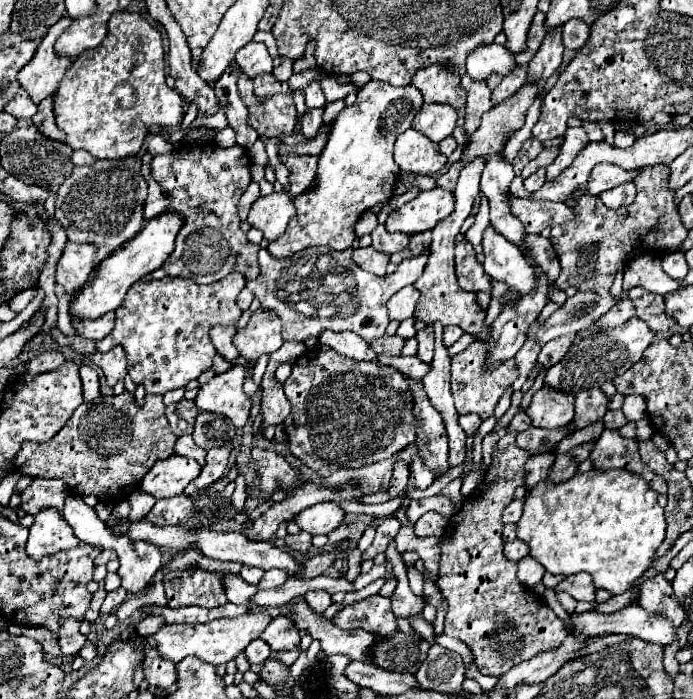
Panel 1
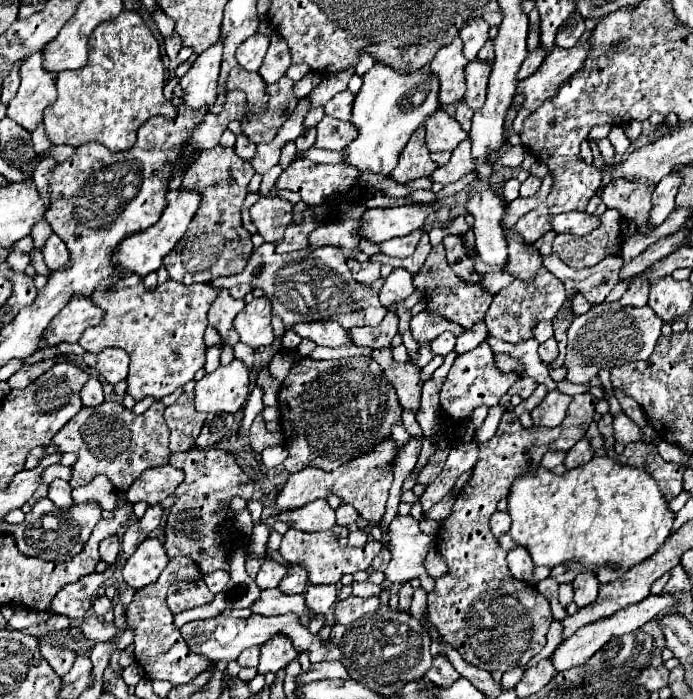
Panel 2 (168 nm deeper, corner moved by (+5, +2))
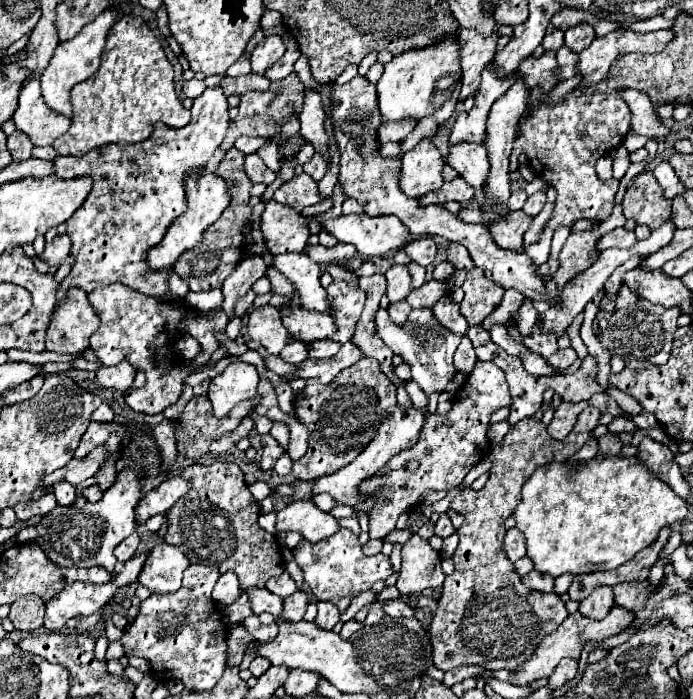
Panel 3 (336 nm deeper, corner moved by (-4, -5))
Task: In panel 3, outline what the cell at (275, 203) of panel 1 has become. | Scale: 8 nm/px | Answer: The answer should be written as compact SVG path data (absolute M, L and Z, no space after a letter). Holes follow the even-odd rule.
M272 199L266 203L262 213L262 235L272 255L288 251L302 253L310 237L310 229L308 221L298 211L292 211L292 207L280 205Z

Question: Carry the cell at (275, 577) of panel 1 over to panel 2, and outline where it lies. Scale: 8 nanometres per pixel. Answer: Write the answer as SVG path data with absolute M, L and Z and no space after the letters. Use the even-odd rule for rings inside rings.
M265 560L265 564L261 566L261 570L257 572L257 586L259 588L277 588L277 584L281 582L281 578L287 574L287 566L275 562L275 560Z

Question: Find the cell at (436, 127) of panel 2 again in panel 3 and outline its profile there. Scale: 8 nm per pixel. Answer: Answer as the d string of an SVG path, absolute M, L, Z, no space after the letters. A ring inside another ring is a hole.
M456 143L450 145L446 163L456 169L474 189L474 199L478 203L484 203L482 183L488 177L488 157L486 149L480 143Z

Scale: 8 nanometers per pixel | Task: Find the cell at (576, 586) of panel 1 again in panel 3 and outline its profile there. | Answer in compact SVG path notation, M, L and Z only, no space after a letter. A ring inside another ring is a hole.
M596 587L586 599L580 601L580 613L588 619L604 619L614 605L612 587Z

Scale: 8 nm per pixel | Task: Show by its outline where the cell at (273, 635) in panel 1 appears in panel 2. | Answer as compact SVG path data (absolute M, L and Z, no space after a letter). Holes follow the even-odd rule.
M273 636L267 644L261 646L261 660L257 666L257 674L279 672L287 668L287 664L295 658L295 648L283 636Z

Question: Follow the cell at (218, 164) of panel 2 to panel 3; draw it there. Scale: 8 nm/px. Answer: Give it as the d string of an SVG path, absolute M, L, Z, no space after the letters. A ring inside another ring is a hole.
M232 147L226 153L226 157L220 161L216 175L220 175L228 185L230 205L228 205L228 209L224 209L224 213L220 215L216 225L210 225L204 231L200 245L190 249L188 253L182 253L178 257L178 261L174 263L174 271L178 273L178 277L182 281L188 283L190 291L208 291L214 287L222 287L224 279L236 269L236 263L240 263L240 259L246 253L246 245L244 245L246 237L244 237L242 229L250 221L250 215L252 215L252 207L248 201L250 201L250 189L254 183L248 179L246 171L244 171L244 153L240 153L238 149Z

